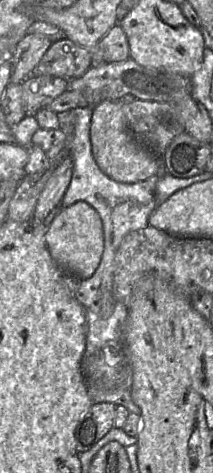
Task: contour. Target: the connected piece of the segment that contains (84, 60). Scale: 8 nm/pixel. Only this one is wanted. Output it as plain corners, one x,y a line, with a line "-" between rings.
64,38
52,42
34,69
34,76
54,76
70,81
82,77
91,66
91,53
74,41

